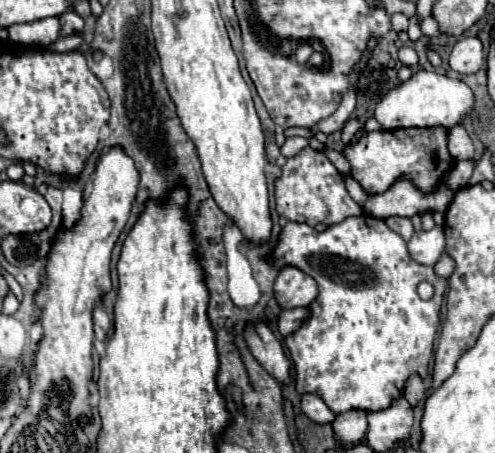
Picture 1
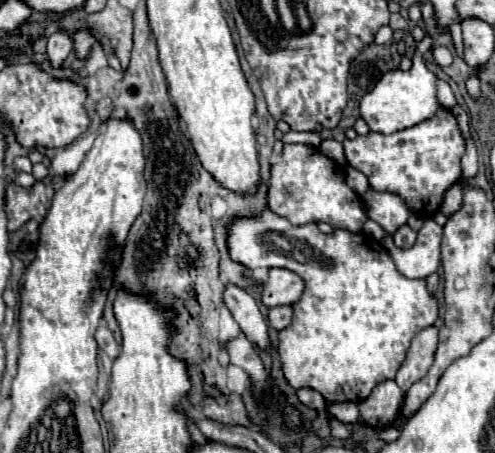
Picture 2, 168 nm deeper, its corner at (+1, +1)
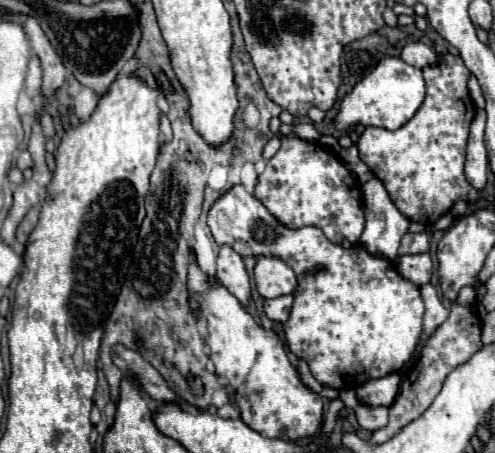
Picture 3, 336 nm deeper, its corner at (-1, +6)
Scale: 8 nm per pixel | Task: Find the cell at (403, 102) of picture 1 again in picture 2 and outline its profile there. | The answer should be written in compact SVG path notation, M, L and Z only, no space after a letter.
M425 34L423 40L416 45L413 56L413 66L411 70L389 70L381 76L381 80L375 84L375 90L367 92L361 102L359 102L359 114L367 122L367 126L373 132L383 132L383 134L393 134L397 130L405 130L409 126L415 126L431 116L435 116L439 108L437 100L437 76L423 64L422 55L431 49L434 39Z

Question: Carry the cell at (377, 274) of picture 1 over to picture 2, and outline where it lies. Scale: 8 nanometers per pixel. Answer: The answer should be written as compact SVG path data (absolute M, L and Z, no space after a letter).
M265 208L259 216L241 216L231 220L227 248L231 260L249 270L259 266L277 266L303 278L305 290L291 306L293 322L279 332L279 358L283 374L295 390L309 386L321 392L327 402L361 402L379 382L395 378L401 362L405 360L411 338L437 320L437 300L427 292L425 280L409 280L401 276L389 252L365 232L353 234L349 230L335 230L333 236L327 236L317 228L317 224L293 226L287 218L281 218Z

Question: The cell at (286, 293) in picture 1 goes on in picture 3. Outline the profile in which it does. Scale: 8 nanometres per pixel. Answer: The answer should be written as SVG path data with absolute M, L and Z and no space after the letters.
M259 257L255 265L255 285L261 297L273 299L293 293L297 277L285 261L277 257Z

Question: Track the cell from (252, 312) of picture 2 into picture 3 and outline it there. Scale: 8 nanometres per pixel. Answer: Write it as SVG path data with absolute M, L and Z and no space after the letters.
M221 247L221 251L219 251L217 279L229 293L233 293L239 299L239 303L243 307L249 305L249 299L251 299L249 275L245 271L243 259L231 247Z

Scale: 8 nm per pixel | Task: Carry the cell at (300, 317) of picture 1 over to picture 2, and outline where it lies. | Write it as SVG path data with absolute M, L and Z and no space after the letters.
M275 306L269 310L269 324L275 328L275 330L283 330L285 326L289 326L291 322L291 306Z

